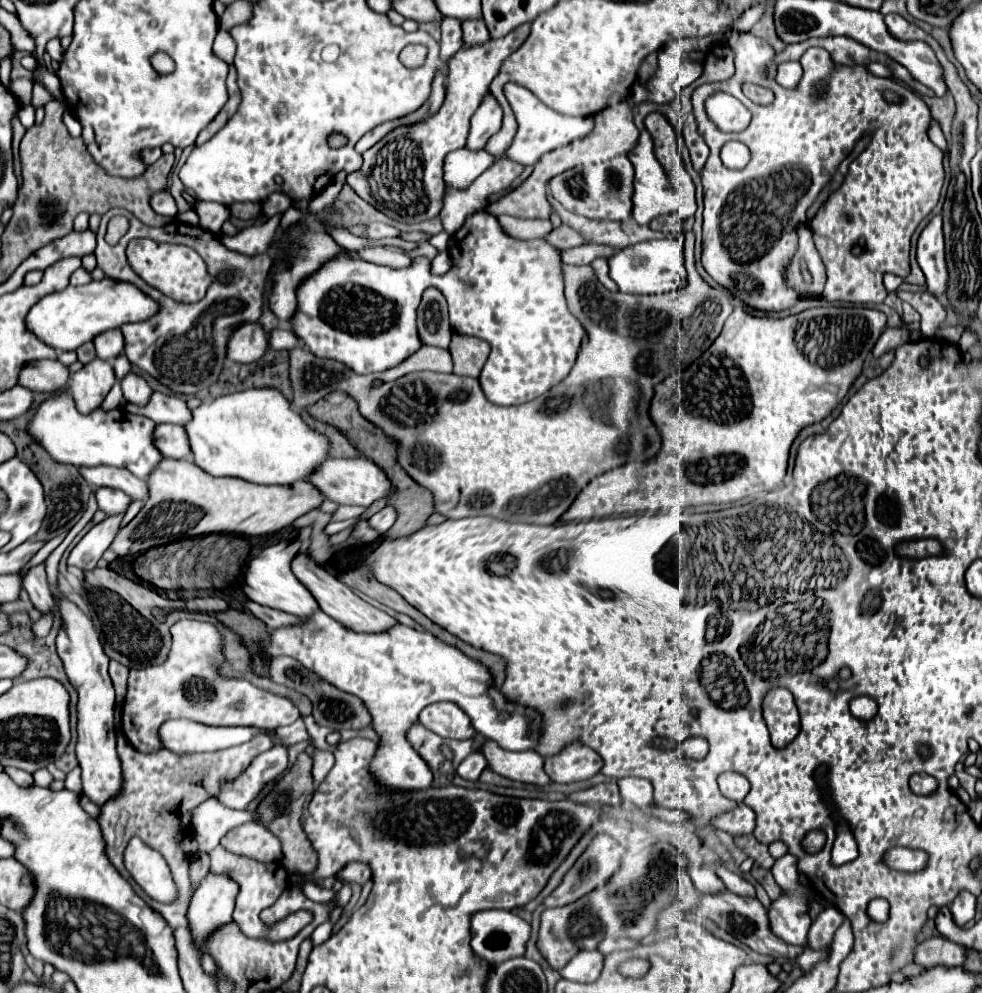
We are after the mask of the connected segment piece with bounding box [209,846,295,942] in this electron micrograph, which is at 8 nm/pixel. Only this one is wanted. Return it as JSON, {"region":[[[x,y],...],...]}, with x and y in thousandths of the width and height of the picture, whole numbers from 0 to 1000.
{"region":[[[221,852],[213,858],[215,864],[215,876],[223,878],[223,880],[233,880],[237,886],[243,886],[245,898],[243,898],[243,908],[239,910],[239,918],[237,918],[237,926],[243,931],[243,935],[247,937],[249,943],[254,945],[268,945],[268,947],[276,947],[276,949],[288,949],[294,947],[296,943],[300,943],[300,939],[292,939],[292,933],[274,933],[270,931],[262,918],[266,918],[268,914],[276,912],[294,892],[292,884],[292,876],[286,868],[264,868],[258,866],[254,862],[243,862],[243,860],[231,860],[231,856],[227,856],[227,852]]]}

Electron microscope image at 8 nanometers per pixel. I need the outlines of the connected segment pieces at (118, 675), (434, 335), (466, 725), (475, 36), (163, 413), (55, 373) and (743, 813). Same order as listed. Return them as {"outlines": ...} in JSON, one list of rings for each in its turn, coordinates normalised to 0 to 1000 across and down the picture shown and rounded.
{"outlines":[[[[113,665],[111,669],[111,681],[115,685],[115,691],[117,691],[117,697],[119,697],[119,713],[125,711],[125,705],[127,705],[127,699],[129,699],[129,683],[131,683],[131,673]]],[[[435,290],[431,294],[425,310],[425,328],[431,346],[457,350],[459,328],[455,318],[455,302],[445,290]]],[[[445,707],[435,711],[429,715],[426,727],[449,743],[474,745],[484,739],[478,721],[461,707]]],[[[478,20],[476,24],[469,24],[471,26],[471,46],[474,48],[480,48],[480,46],[490,46],[494,42],[498,42],[498,32],[492,24],[492,20]]],[[[156,395],[154,407],[150,407],[150,411],[144,413],[144,411],[137,411],[135,407],[129,407],[129,413],[137,415],[137,417],[152,419],[160,427],[174,425],[174,427],[188,429],[190,425],[195,425],[195,413],[192,413],[190,405],[182,399],[170,399],[164,395]]],[[[38,363],[23,371],[19,387],[44,397],[58,397],[70,387],[70,373],[60,363]]],[[[755,808],[748,816],[730,822],[726,826],[726,832],[742,838],[744,842],[763,842],[769,836],[769,818]]]]}

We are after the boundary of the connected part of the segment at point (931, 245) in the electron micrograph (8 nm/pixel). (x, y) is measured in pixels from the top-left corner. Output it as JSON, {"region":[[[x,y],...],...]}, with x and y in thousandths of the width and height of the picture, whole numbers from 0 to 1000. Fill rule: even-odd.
{"region":[[[952,218],[938,234],[934,242],[934,264],[944,280],[944,292],[954,300],[962,300],[966,288],[966,274],[962,264],[958,218]]]}

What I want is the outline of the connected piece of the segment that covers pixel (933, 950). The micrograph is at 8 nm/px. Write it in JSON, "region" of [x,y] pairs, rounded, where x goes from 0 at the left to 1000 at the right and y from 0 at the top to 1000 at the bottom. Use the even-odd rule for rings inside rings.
{"region":[[[946,945],[936,951],[932,969],[940,971],[944,975],[950,975],[950,973],[970,975],[970,973],[981,971],[981,965],[983,965],[981,953],[977,953],[964,945]]]}

